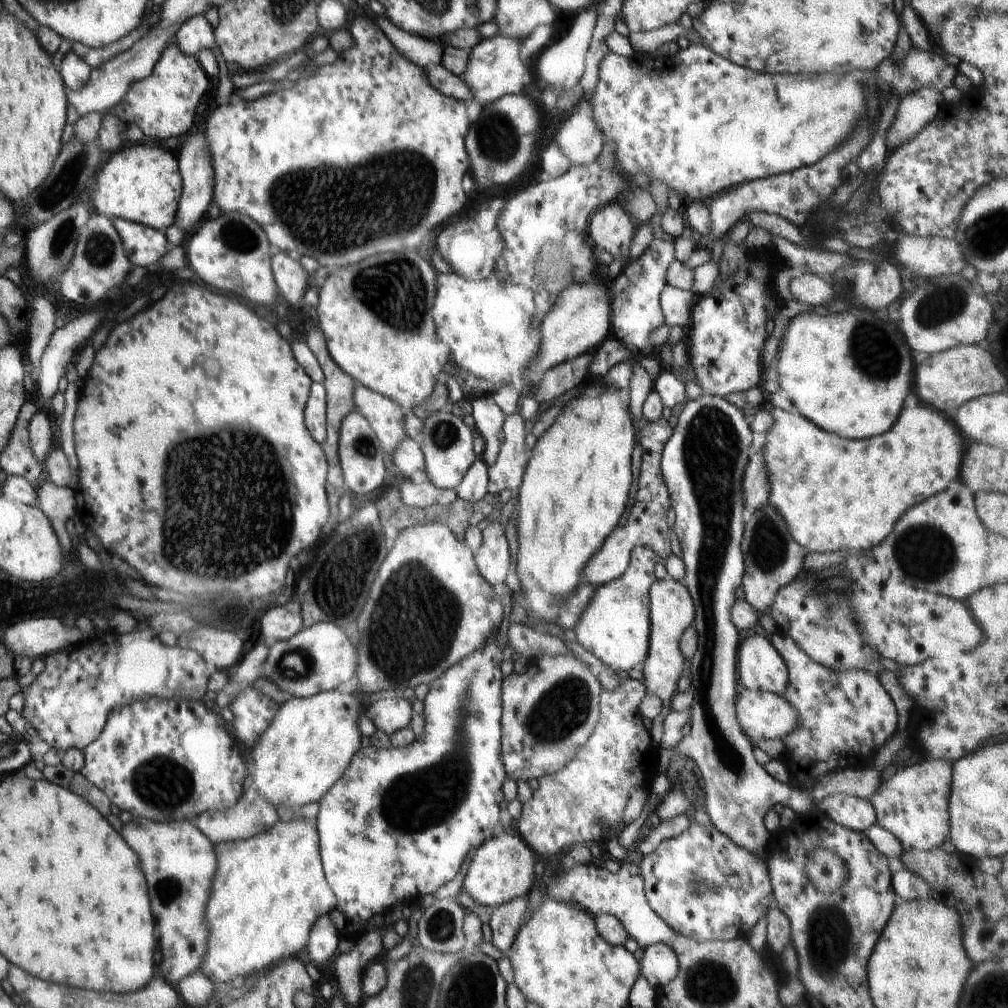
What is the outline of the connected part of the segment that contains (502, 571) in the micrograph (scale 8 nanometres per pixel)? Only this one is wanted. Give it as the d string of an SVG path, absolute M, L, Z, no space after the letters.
M486 522L487 528L482 531L482 545L474 555L478 572L488 581L494 589L498 600L502 603L506 616L512 610L510 589L504 583L510 572L510 552L505 532L500 522Z

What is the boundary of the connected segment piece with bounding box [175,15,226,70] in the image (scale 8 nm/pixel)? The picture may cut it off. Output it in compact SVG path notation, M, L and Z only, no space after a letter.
M204 15L188 19L175 34L178 48L186 55L197 57L204 48L216 52L217 64L220 70L226 68L226 59L221 55L221 50L216 44L213 28Z

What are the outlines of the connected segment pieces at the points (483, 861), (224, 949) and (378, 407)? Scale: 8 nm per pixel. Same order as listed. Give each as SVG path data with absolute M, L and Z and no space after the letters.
M508 834L484 841L468 858L462 879L462 892L466 892L478 904L497 907L515 898L529 898L534 882L534 852L521 836Z
M304 818L290 822L279 820L269 831L251 839L215 844L213 847L218 854L218 868L213 874L209 902L205 908L209 943L207 955L198 971L222 987L228 986L236 976L250 977L298 954L307 946L318 916L330 912L337 900L326 882L314 821Z
M356 383L353 390L355 410L368 421L385 453L392 454L407 437L404 429L406 411L379 392Z

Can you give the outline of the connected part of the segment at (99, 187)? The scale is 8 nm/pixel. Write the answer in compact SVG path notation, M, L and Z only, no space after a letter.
M126 144L120 152L115 152L114 156L100 168L96 180L96 190L94 193L94 208L98 215L106 215L109 218L124 219L138 224L155 228L166 233L166 229L177 220L177 210L179 198L183 191L183 180L180 174L179 164L176 157L171 154L167 147L150 147L138 144L133 146Z

